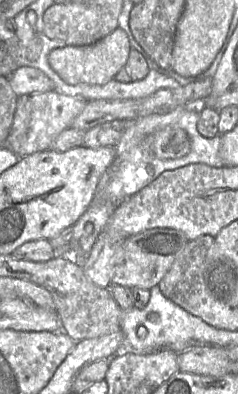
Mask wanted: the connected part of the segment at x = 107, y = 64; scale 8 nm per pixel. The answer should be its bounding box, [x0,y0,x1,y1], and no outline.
[48,27,131,85]

